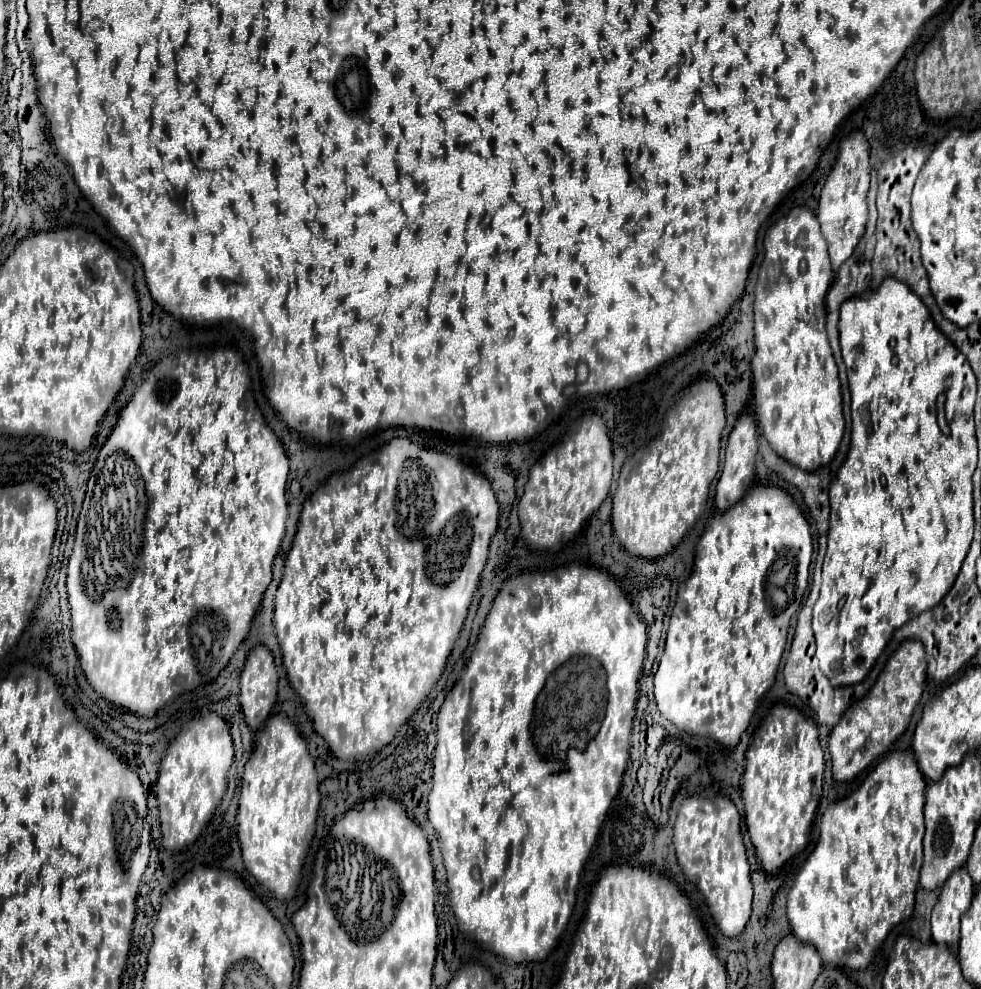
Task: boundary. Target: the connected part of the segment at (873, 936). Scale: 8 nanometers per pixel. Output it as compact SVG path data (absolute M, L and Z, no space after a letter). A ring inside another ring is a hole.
M894 750L874 766L874 770L852 794L830 804L822 814L818 840L794 878L788 892L786 912L792 934L800 938L800 942L816 946L826 966L864 970L870 964L872 954L884 942L886 934L898 922L912 916L922 866L924 786L926 778L918 770L914 752Z

